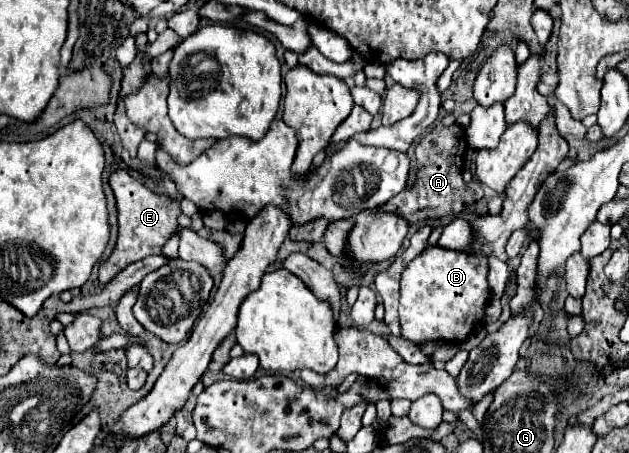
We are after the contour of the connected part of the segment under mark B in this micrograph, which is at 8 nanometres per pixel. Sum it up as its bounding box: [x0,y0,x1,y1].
[399,245,489,345]

